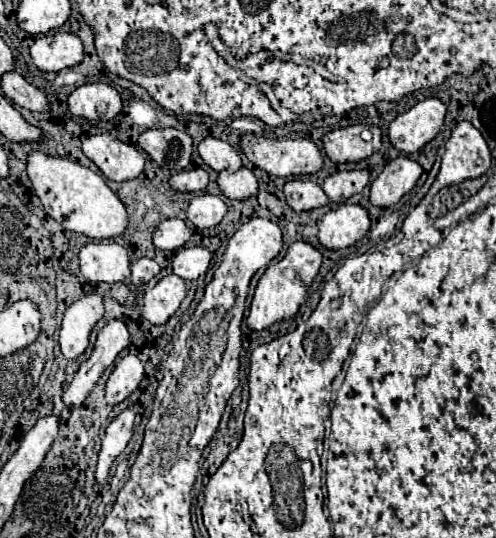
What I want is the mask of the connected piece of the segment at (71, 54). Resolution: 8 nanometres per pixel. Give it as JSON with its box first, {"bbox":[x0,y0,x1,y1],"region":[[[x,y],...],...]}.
{"bbox":[29,33,85,73],"region":[[[75,33],[39,35],[29,51],[33,63],[41,71],[55,71],[55,73],[79,65],[85,57],[83,43]]]}

